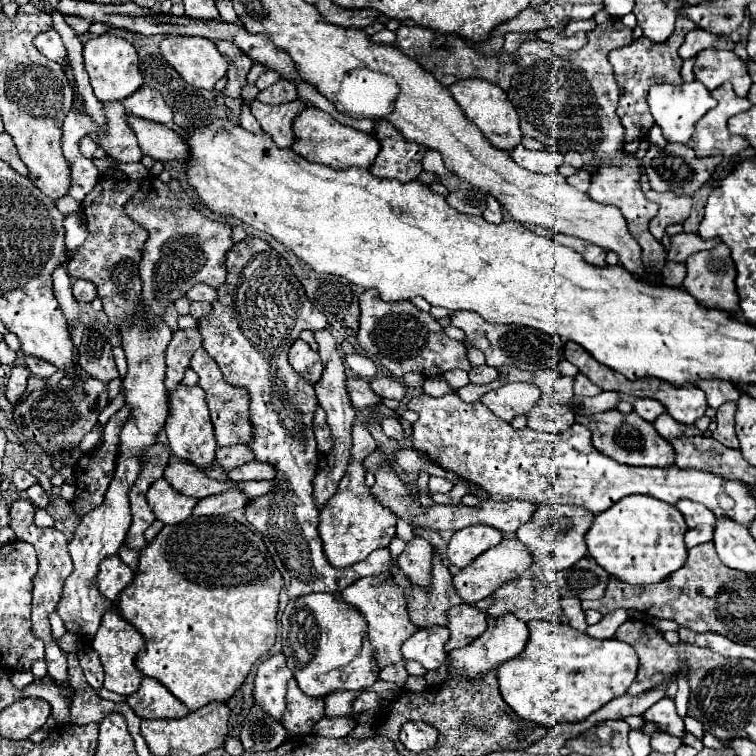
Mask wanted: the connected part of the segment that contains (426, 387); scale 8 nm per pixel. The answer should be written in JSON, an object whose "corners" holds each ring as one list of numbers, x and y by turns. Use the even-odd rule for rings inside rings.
{"corners":[[435,374,435,376,431,376,431,378,425,380,425,384,423,384,423,392,425,392,427,396,435,396,435,398,439,398,439,396,451,394,453,388,447,384,447,380,445,380,441,374]]}

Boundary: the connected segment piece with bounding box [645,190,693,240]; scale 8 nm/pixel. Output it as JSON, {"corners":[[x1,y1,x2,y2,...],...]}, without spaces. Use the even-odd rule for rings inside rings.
{"corners":[[655,190,645,192,645,196,651,202,659,204,659,214,649,224,649,230,651,230,651,234,657,240,661,240,665,236,665,228,667,226,671,226,671,224,683,224,689,218,691,204,693,204,689,196,677,196,677,194,671,194,671,192,659,194]]}

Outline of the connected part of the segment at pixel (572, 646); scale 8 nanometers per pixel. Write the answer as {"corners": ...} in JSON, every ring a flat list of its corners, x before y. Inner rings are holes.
{"corners":[[531,620,527,626,529,626,529,642,525,650,517,658,501,664,497,670,503,700,521,718,545,728,557,726,559,722,583,722,595,710,603,708,609,700,623,696,631,686,631,682,635,680,639,660,629,644,619,642,617,638,595,640,583,632,573,630,569,624,549,620]]}

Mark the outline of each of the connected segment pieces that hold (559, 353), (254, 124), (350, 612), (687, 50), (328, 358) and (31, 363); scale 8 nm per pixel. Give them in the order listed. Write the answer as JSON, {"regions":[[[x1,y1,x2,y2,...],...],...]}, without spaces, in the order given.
{"regions":[[[457,310,449,314,451,326,457,326,465,332,465,342,483,350,487,358,487,366,517,366,521,370,541,370,555,368,563,358,563,342,559,338,551,338,551,334,543,334,541,330,531,330,527,326,511,326,511,324,489,324,479,314,469,310]],[[247,102,243,104,243,112,241,112,241,126,243,126,245,130,253,132,253,134,259,134,259,132,263,132,263,130,261,130,261,126,259,126,259,122,255,120,255,116,249,112,249,106,247,106]],[[307,594,303,598,289,600,281,614,281,636,283,636,283,654,287,666,293,670,293,676,299,688,309,696,327,696,335,690,361,690,379,680,379,666,373,660,373,650,367,640,367,622,359,610,347,606,341,594]],[[695,28,691,30,687,36,685,36,685,42,683,46,679,48,679,56,681,58,693,58,697,52,705,50,705,48,717,48,717,50,731,50,733,48,733,42,729,38,721,38,721,36,715,36,711,32,705,32,701,28]],[[317,330,315,332,315,340,319,344,319,356,323,360,323,376,321,380,315,384,315,392,319,398,319,404,325,408,327,412,327,424,331,428,331,436,333,436,333,450,327,454,327,468,319,470,315,476,315,504,323,506,335,492,339,486,339,480,345,476,347,464,351,460,351,428,355,422,355,410,351,406,351,400,347,398,347,386,345,386,345,366,343,360,337,352,337,342,331,336,331,332,325,330]],[[25,356,25,362,27,362,27,368,31,370,31,374,35,374,37,378,49,378,57,372,57,368,45,360,39,360,39,358,33,358,33,356]]]}

